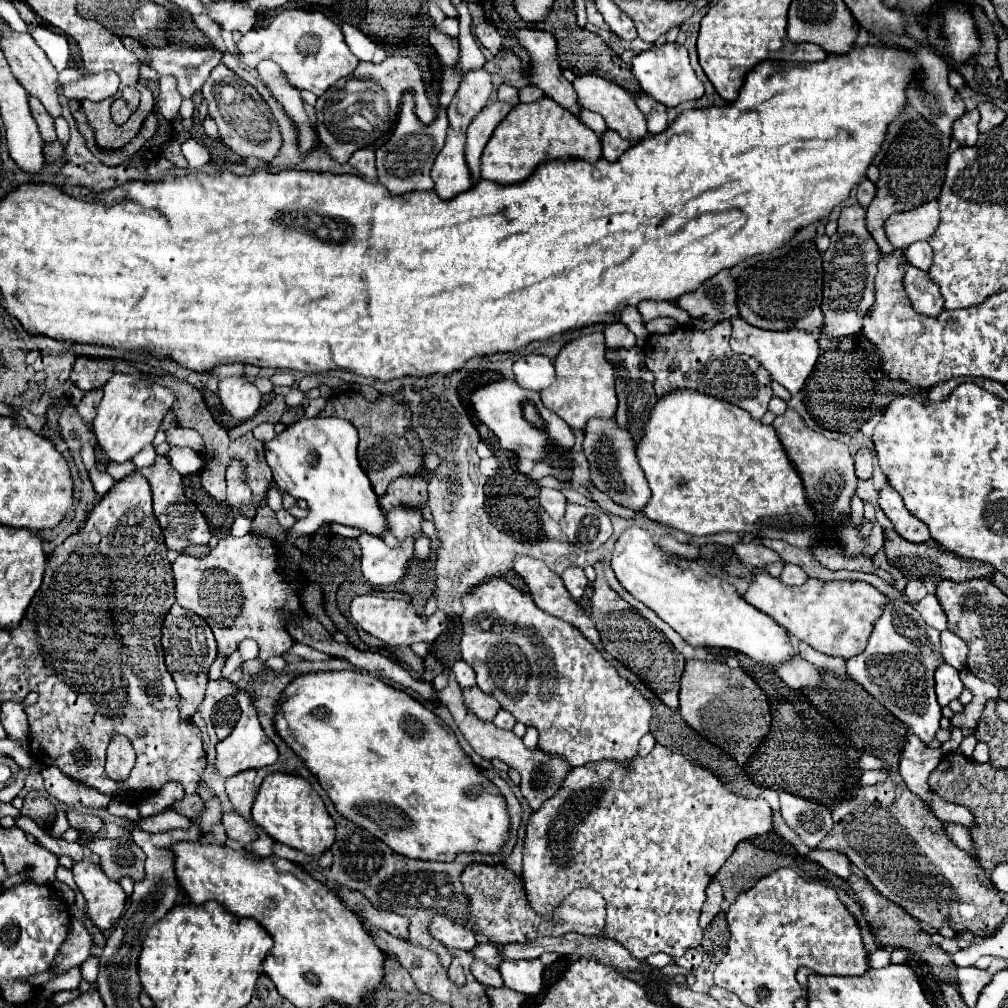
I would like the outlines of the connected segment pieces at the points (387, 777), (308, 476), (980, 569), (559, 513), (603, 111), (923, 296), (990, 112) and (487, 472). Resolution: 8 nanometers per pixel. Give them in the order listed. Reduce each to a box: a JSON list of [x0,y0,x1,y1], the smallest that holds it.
[[275,672,509,862],[265,416,385,546],[885,530,995,582],[539,488,567,522],[573,74,647,140],[903,262,943,316],[977,102,1005,132],[479,456,499,479]]

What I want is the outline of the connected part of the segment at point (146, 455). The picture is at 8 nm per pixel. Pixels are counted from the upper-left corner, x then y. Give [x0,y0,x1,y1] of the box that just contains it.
[133,446,157,468]

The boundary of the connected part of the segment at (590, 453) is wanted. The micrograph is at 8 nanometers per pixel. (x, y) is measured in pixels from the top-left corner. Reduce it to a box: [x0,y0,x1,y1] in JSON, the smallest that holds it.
[583,418,651,512]

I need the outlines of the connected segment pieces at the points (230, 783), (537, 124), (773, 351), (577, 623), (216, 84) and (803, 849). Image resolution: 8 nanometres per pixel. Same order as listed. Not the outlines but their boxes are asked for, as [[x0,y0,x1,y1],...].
[[225,768,255,822],[481,96,601,184],[729,316,819,396],[513,556,599,644],[201,64,283,162],[773,812,811,856]]

